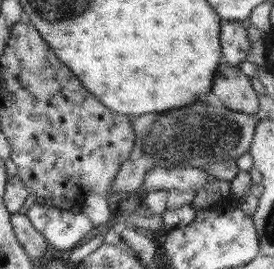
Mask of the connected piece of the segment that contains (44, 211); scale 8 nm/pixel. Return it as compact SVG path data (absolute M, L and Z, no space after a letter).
M36 202L26 214L32 225L45 237L48 244L68 253L93 230L94 224L82 212L63 209L49 203L49 207Z

